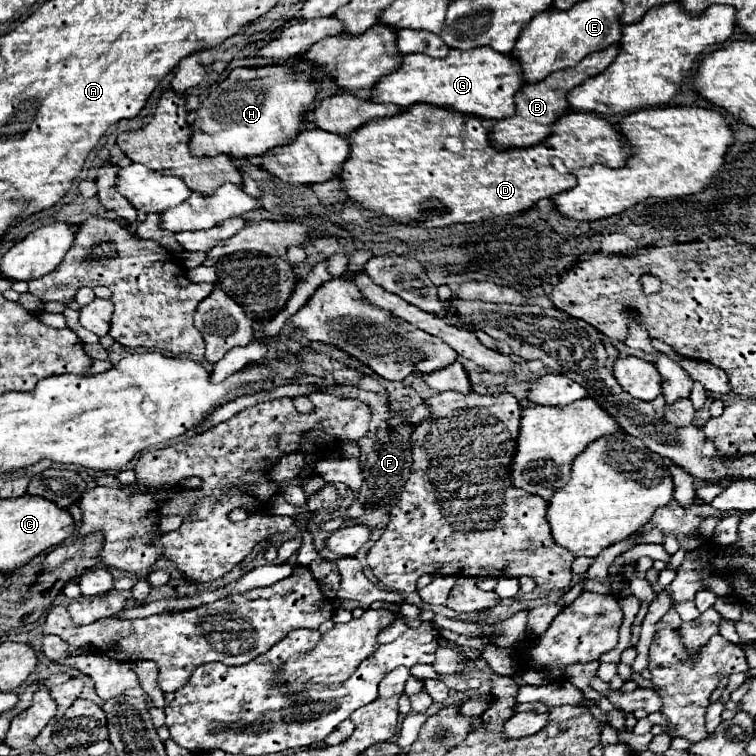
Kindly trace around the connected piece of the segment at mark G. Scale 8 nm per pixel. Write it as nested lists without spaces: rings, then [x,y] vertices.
[[[476,47],[470,51],[450,49],[444,59],[412,53],[404,57],[400,69],[380,77],[380,81],[374,85],[372,101],[394,103],[400,109],[426,103],[464,115],[476,115],[480,119],[506,119],[516,109],[514,93],[522,87],[522,83],[518,63],[514,63],[508,55],[494,53],[494,49],[488,47]]]

